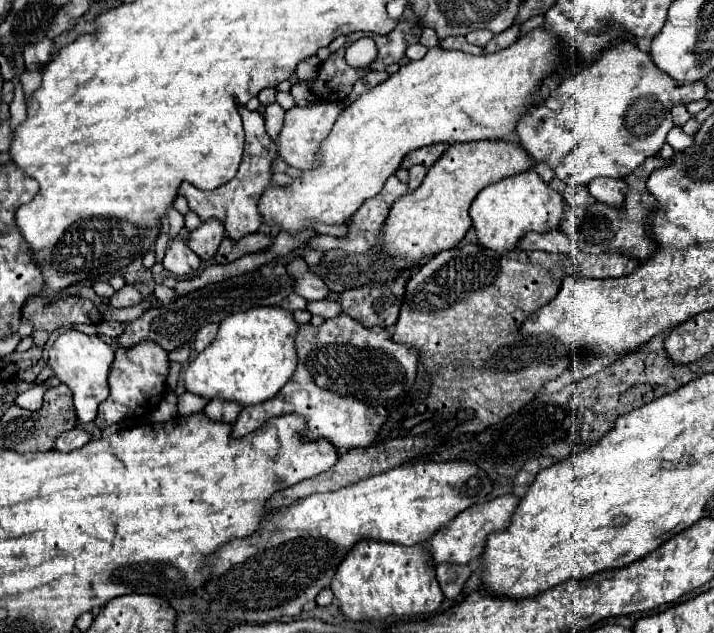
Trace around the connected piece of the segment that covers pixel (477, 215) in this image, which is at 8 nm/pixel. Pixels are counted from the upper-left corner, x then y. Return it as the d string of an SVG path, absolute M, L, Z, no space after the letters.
M527 169L523 173L511 175L507 179L497 181L495 185L485 187L475 201L471 203L471 219L477 229L479 243L487 249L495 251L513 251L515 243L527 231L553 231L559 229L563 221L565 199L559 191L549 189L549 185L533 171Z

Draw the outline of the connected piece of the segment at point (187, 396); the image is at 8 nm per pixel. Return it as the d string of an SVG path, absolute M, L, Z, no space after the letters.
M183 393L183 395L179 395L177 411L179 411L179 415L183 415L183 417L187 415L189 417L193 413L201 413L205 403L207 403L207 399L203 399L203 397L197 397L193 393Z

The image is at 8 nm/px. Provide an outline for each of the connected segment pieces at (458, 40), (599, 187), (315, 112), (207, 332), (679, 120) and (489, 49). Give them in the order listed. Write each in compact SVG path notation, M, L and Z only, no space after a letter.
M457 35L457 37L447 37L439 43L443 49L455 49L455 51L463 51L463 53L471 53L471 55L481 55L483 49L477 47L477 45L471 45L465 41L463 35Z
M593 179L587 189L597 201L619 207L619 203L625 199L627 183L623 179Z
M323 101L311 107L291 107L285 115L285 127L277 137L277 157L297 169L307 169L313 165L313 157L323 139Z
M207 323L207 325L203 325L203 327L197 331L197 335L195 335L195 343L193 343L193 347L197 349L197 353L203 351L203 349L215 339L215 335L217 335L217 327L219 327L219 323Z
M675 105L673 109L671 109L671 115L673 115L673 123L675 125L685 125L689 119L691 119L691 115L687 113L687 109L685 109L685 105Z
M513 25L513 27L509 27L507 31L495 35L495 37L485 45L485 53L493 53L493 51L499 51L499 49L505 49L505 47L509 47L517 37L519 37L519 27Z

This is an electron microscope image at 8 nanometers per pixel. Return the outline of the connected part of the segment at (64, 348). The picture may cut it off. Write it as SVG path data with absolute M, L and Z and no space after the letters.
M61 333L53 347L49 349L49 357L47 357L47 367L55 373L55 377L65 383L71 391L73 391L73 401L75 401L75 409L77 409L77 419L81 423L91 423L97 415L97 405L103 403L103 399L107 399L109 395L109 385L107 385L107 373L109 373L109 365L113 361L113 353L115 349L107 343L103 343L99 337L89 337L85 333Z

